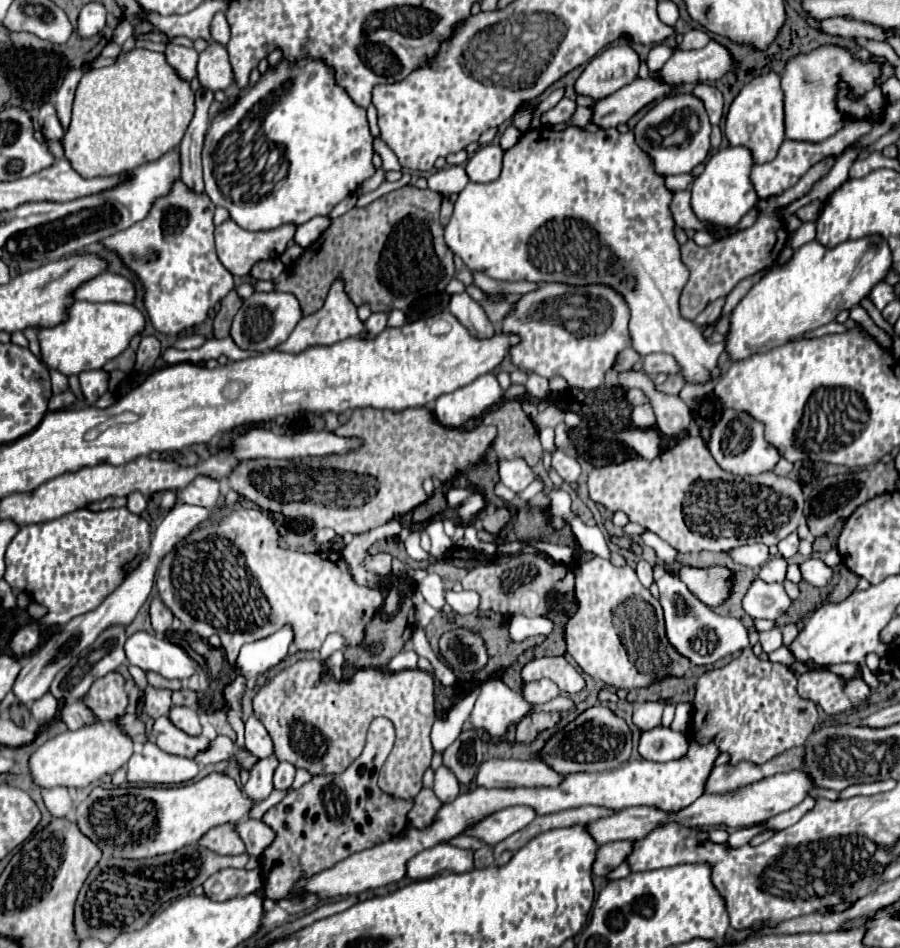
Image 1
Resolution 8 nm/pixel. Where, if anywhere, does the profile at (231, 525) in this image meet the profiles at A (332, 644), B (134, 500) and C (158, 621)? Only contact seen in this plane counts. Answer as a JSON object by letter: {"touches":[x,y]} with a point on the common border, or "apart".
{"A":{"touches":[335,632]},"B":"apart","C":{"touches":[166,605]}}

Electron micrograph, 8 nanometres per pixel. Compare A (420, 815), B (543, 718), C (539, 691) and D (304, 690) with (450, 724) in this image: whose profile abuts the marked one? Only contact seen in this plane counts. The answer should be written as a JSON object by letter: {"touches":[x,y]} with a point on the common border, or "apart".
{"A":"apart","B":"apart","C":"apart","D":{"touches":[429,734]}}

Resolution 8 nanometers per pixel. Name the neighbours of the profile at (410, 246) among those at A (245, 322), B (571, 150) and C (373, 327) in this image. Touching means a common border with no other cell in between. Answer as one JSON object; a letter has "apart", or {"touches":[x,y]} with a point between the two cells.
{"A":{"touches":[294,296]},"B":{"touches":[446,243]},"C":{"touches":[381,311]}}

